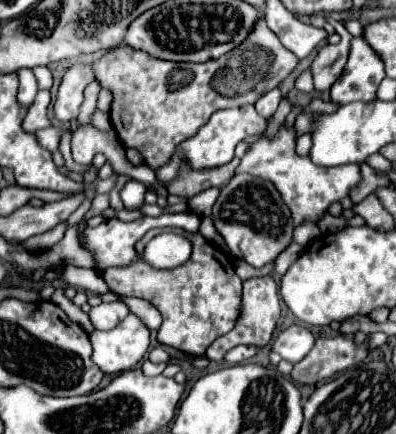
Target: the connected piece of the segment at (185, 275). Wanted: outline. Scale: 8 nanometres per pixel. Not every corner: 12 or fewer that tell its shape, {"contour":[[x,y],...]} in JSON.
{"contour":[[199,232],[191,258],[101,272],[163,316],[157,340],[203,356],[241,306],[233,260]]}

